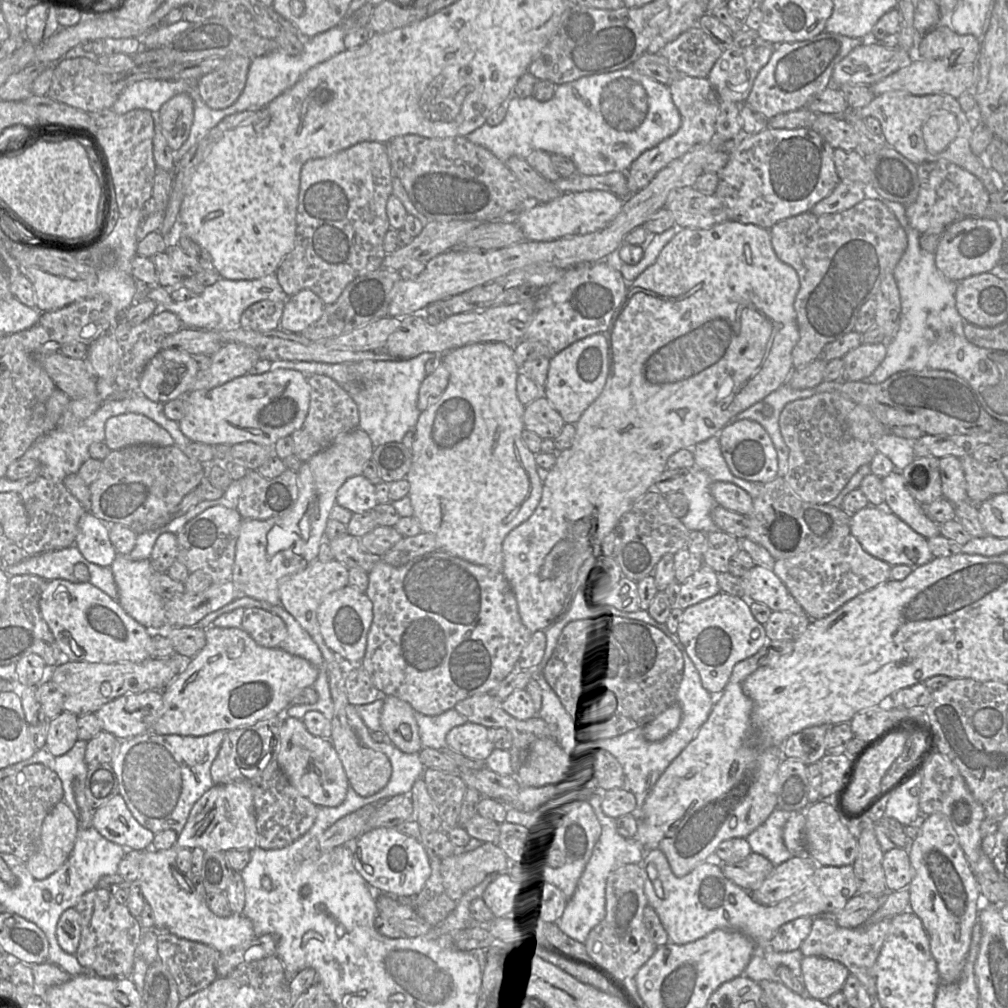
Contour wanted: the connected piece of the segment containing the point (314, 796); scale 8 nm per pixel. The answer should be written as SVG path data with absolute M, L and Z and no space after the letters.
M284 717L280 728L280 746L277 759L290 784L300 795L316 806L337 807L345 800L349 781L334 746L330 739L323 739L309 733L301 719Z

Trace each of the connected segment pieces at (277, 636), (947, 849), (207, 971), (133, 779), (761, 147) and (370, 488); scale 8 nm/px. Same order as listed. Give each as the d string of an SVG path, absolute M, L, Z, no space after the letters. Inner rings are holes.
M260 608L245 609L241 628L264 648L278 648L287 637L284 621Z
M941 813L925 816L918 836L910 842L908 854L912 867L912 880L907 888L909 910L921 919L929 936L940 983L953 983L964 966L972 929L983 903L978 882L949 819Z
M158 930L158 957L173 976L181 1000L203 990L217 978L216 962L219 952L206 944L180 938L167 930Z
M219 730L204 736L160 735L148 731L120 742L110 764L117 776L118 794L141 826L154 834L168 829L177 833L182 831L195 802L214 786L210 768L227 731Z
M766 127L753 135L741 135L729 145L729 160L717 174L716 195L731 220L770 229L777 222L810 211L839 184L834 162L834 148L810 127L786 129Z
M362 475L351 477L338 489L336 505L353 514L371 511L377 505L375 486Z

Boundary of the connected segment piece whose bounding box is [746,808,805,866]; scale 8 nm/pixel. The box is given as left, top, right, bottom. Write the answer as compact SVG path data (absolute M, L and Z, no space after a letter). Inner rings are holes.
M778 808L773 810L769 817L746 837L752 852L766 857L774 866L790 859L793 855L783 842L783 829L789 818L804 812Z

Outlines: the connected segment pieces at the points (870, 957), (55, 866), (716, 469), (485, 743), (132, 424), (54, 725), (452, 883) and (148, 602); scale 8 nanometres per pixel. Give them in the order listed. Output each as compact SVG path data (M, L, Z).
M818 915L813 918L811 931L799 950L803 956L820 956L842 963L862 983L869 996L873 996L877 993L875 964L889 929L890 919L848 929L839 926L834 915Z
M61 800L46 815L34 854L26 861L31 875L42 880L56 872L68 859L76 841L79 820Z
M717 432L714 436L698 443L693 448L695 469L706 472L712 482L722 481L733 483L746 491L752 499L756 498L761 491L761 484L764 483L746 481L731 473L721 453L719 442L720 433L721 432Z
M472 722L452 728L446 735L446 742L451 749L478 761L485 761L495 749L488 728Z
M124 413L108 418L104 443L112 450L131 445L174 445L170 433L150 418L139 413Z
M65 711L49 720L45 747L53 756L62 756L74 746L78 740L77 720L75 714Z
M493 842L445 857L441 862L441 876L447 895L458 901L465 892L480 884L487 875L509 867L509 859Z
M117 553L110 568L118 590L117 602L122 609L150 632L167 626L164 612L165 600L150 586L150 578L154 576L150 559L134 561L126 555Z

